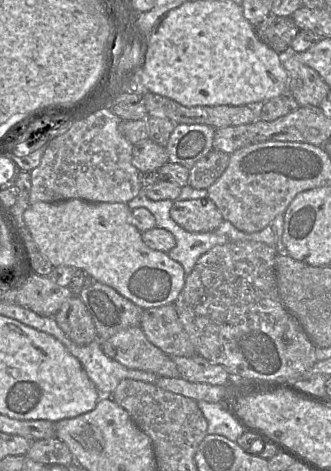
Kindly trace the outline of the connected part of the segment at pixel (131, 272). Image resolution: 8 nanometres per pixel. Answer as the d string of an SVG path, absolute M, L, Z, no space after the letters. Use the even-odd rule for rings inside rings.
M82 199L36 202L29 205L23 218L37 248L54 267L81 269L142 309L174 304L184 287L186 275L182 265L166 253L146 246L142 233L132 224L131 209L126 203L88 202Z

